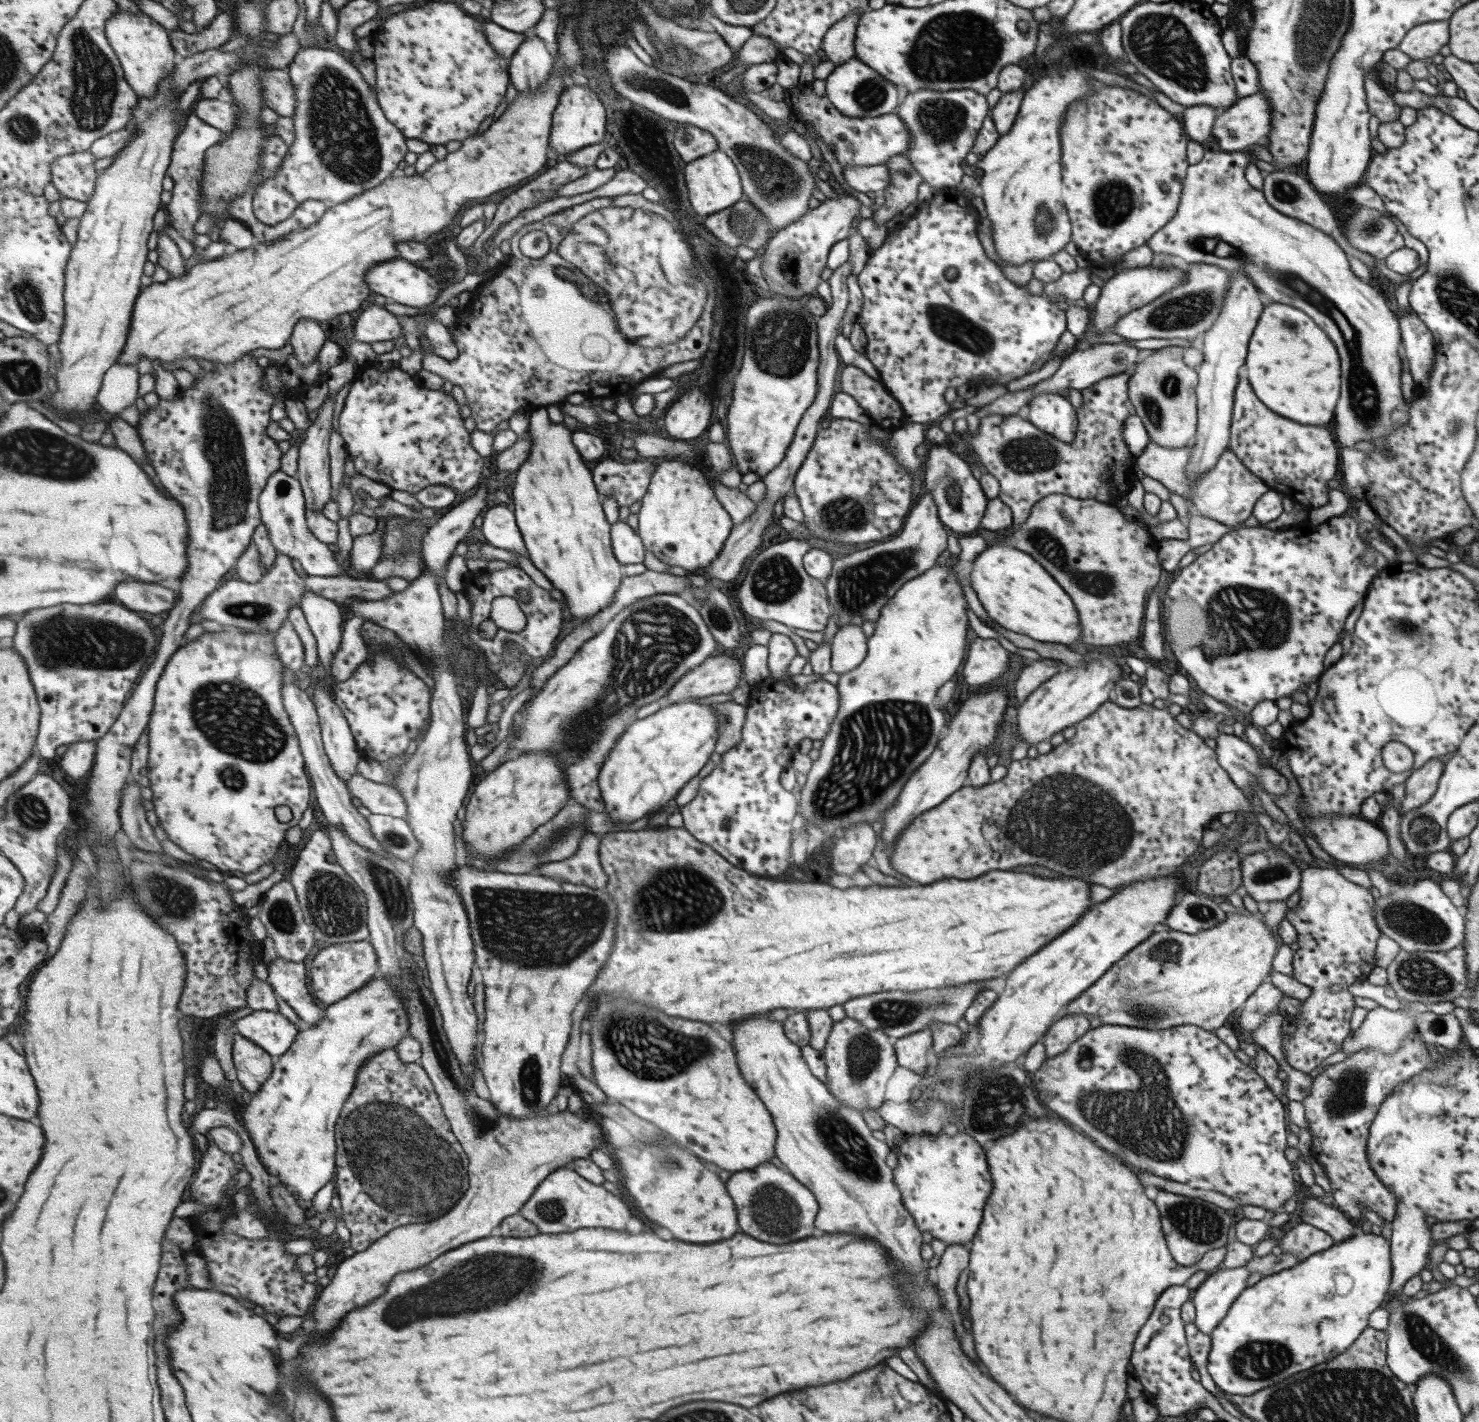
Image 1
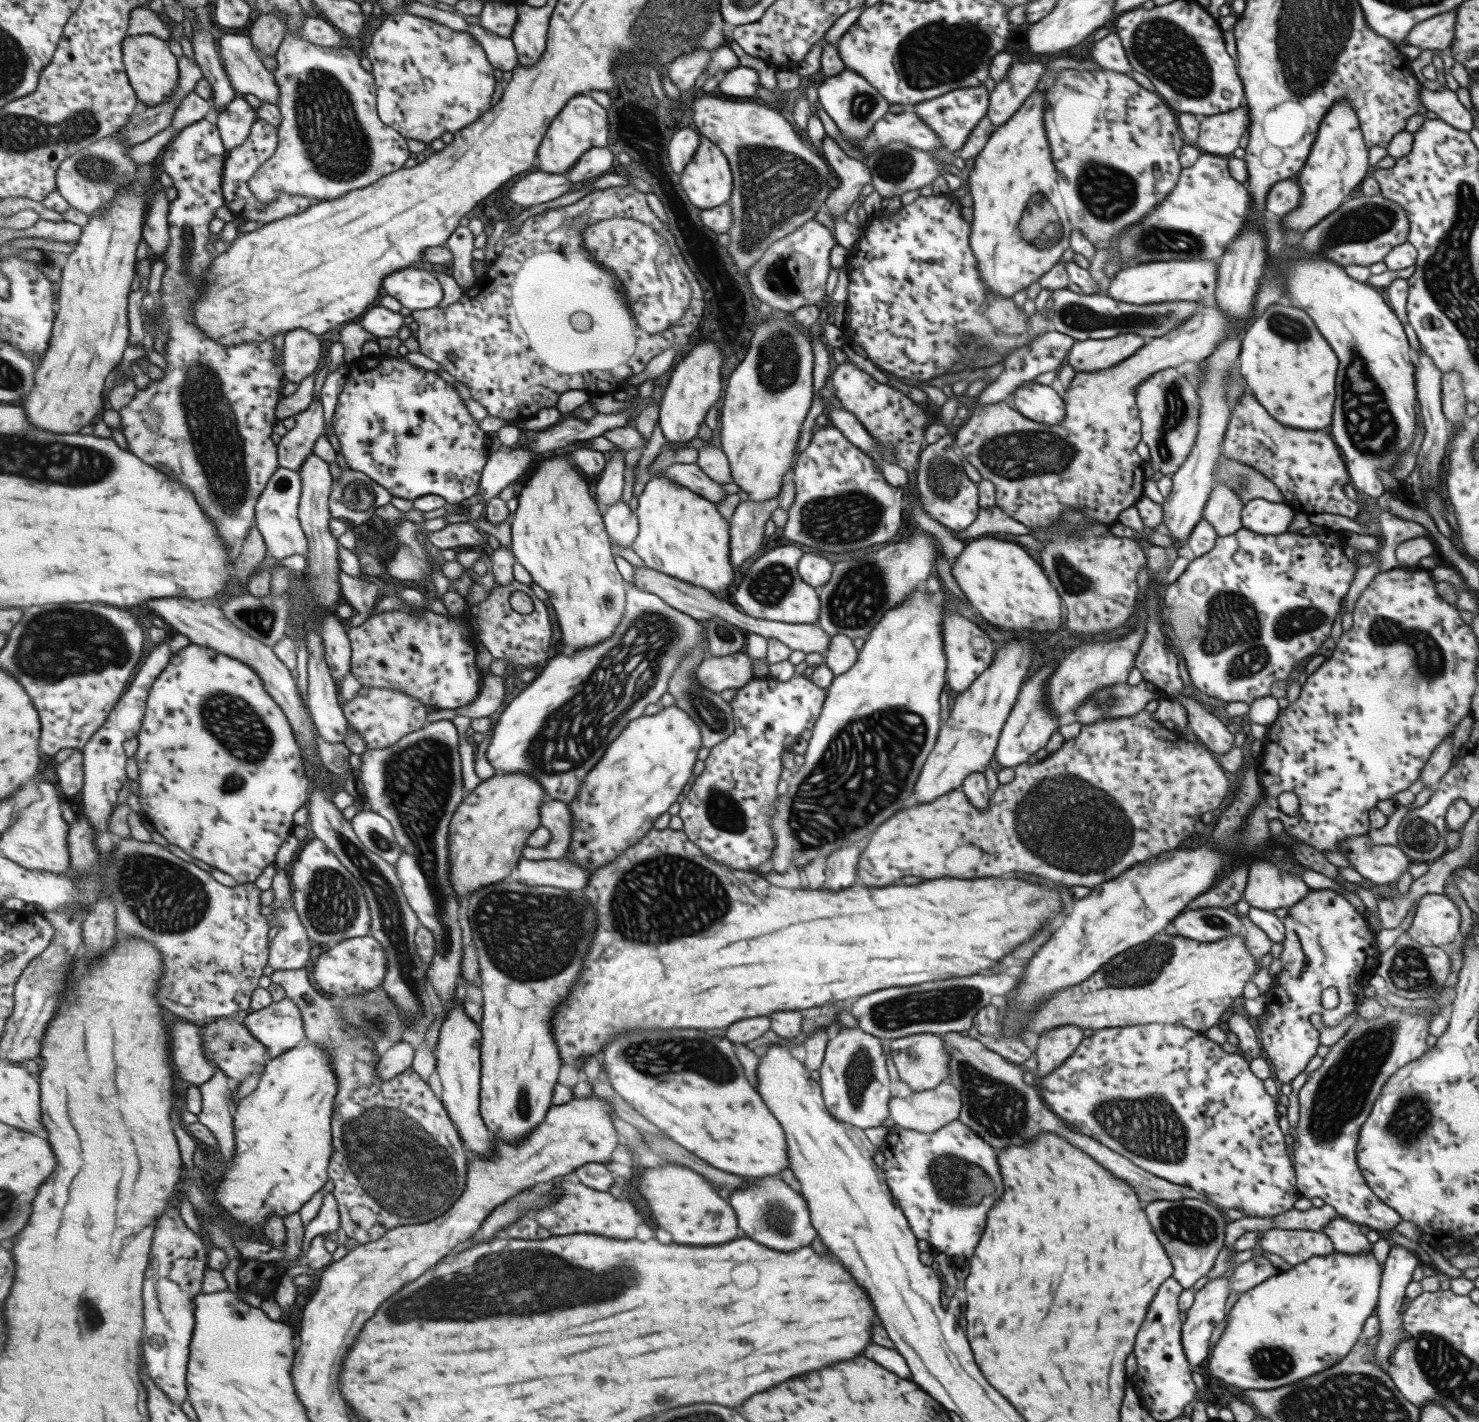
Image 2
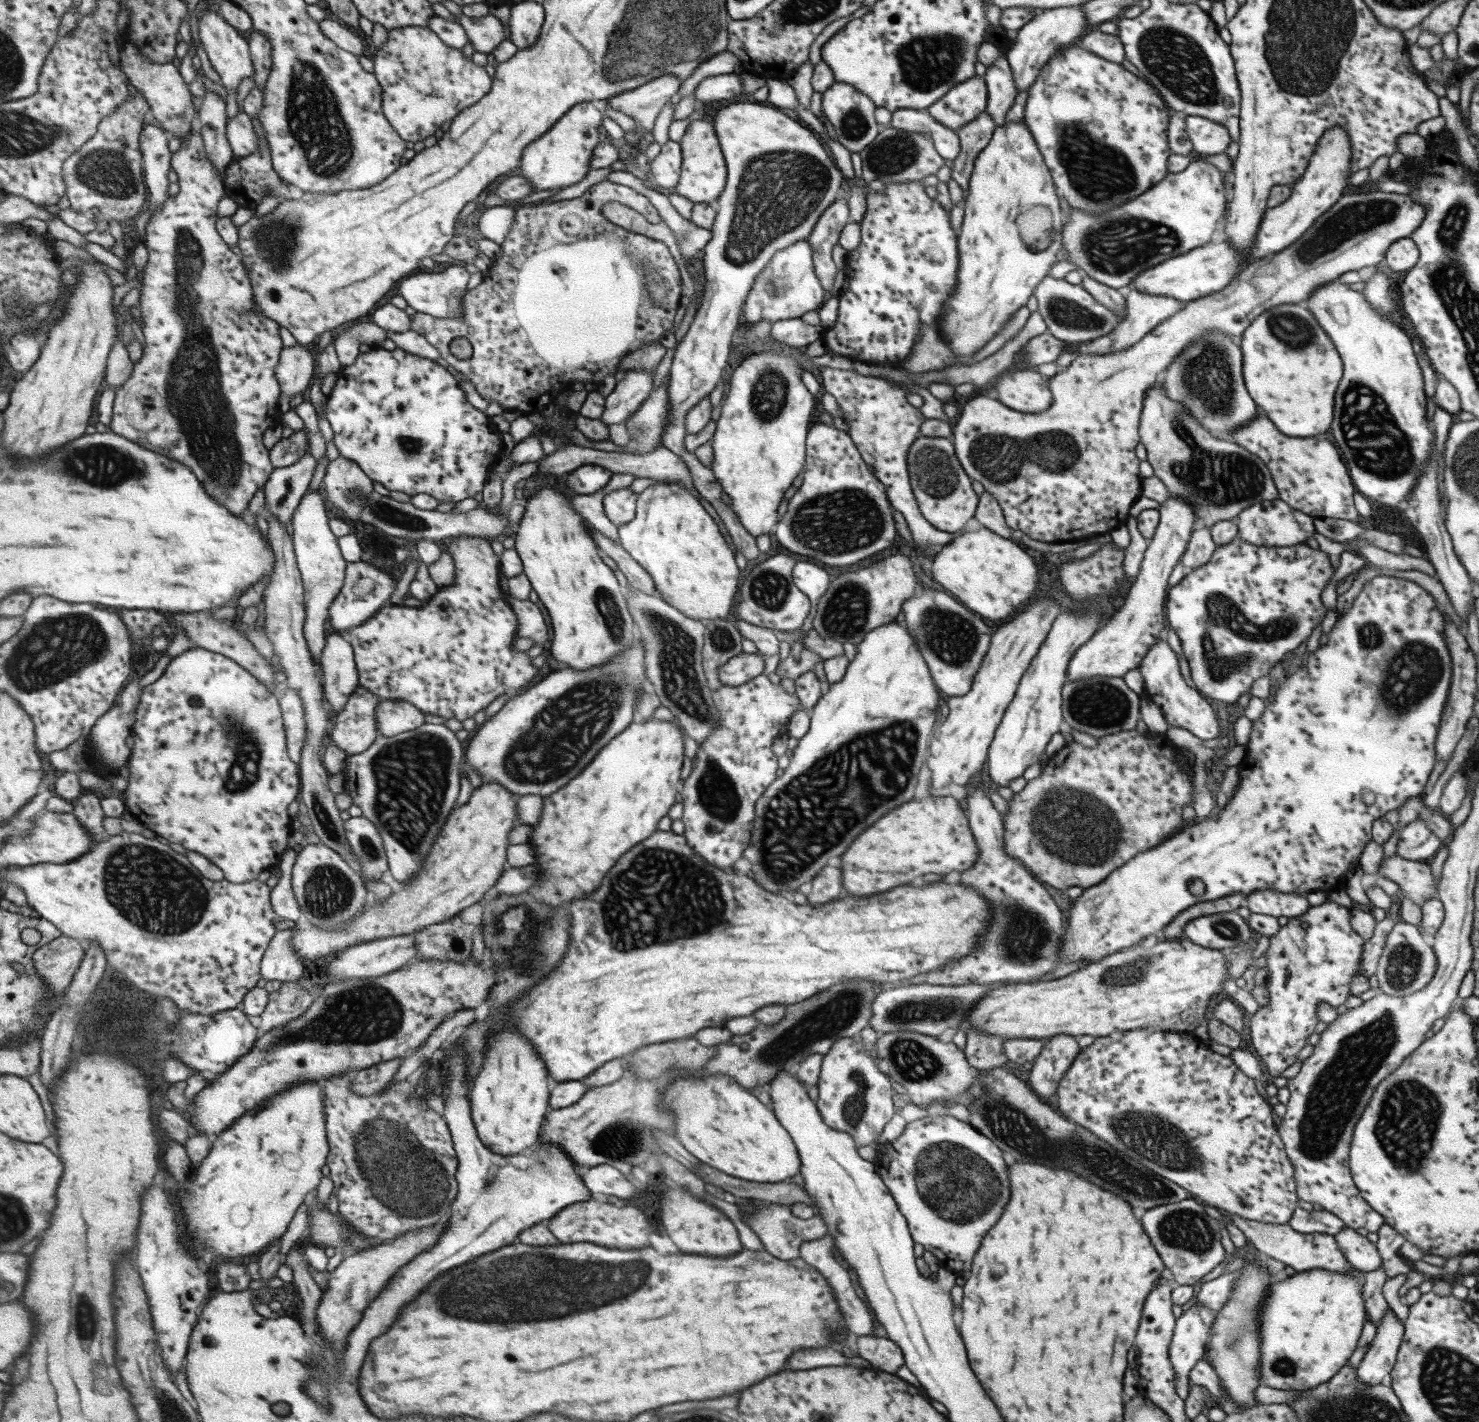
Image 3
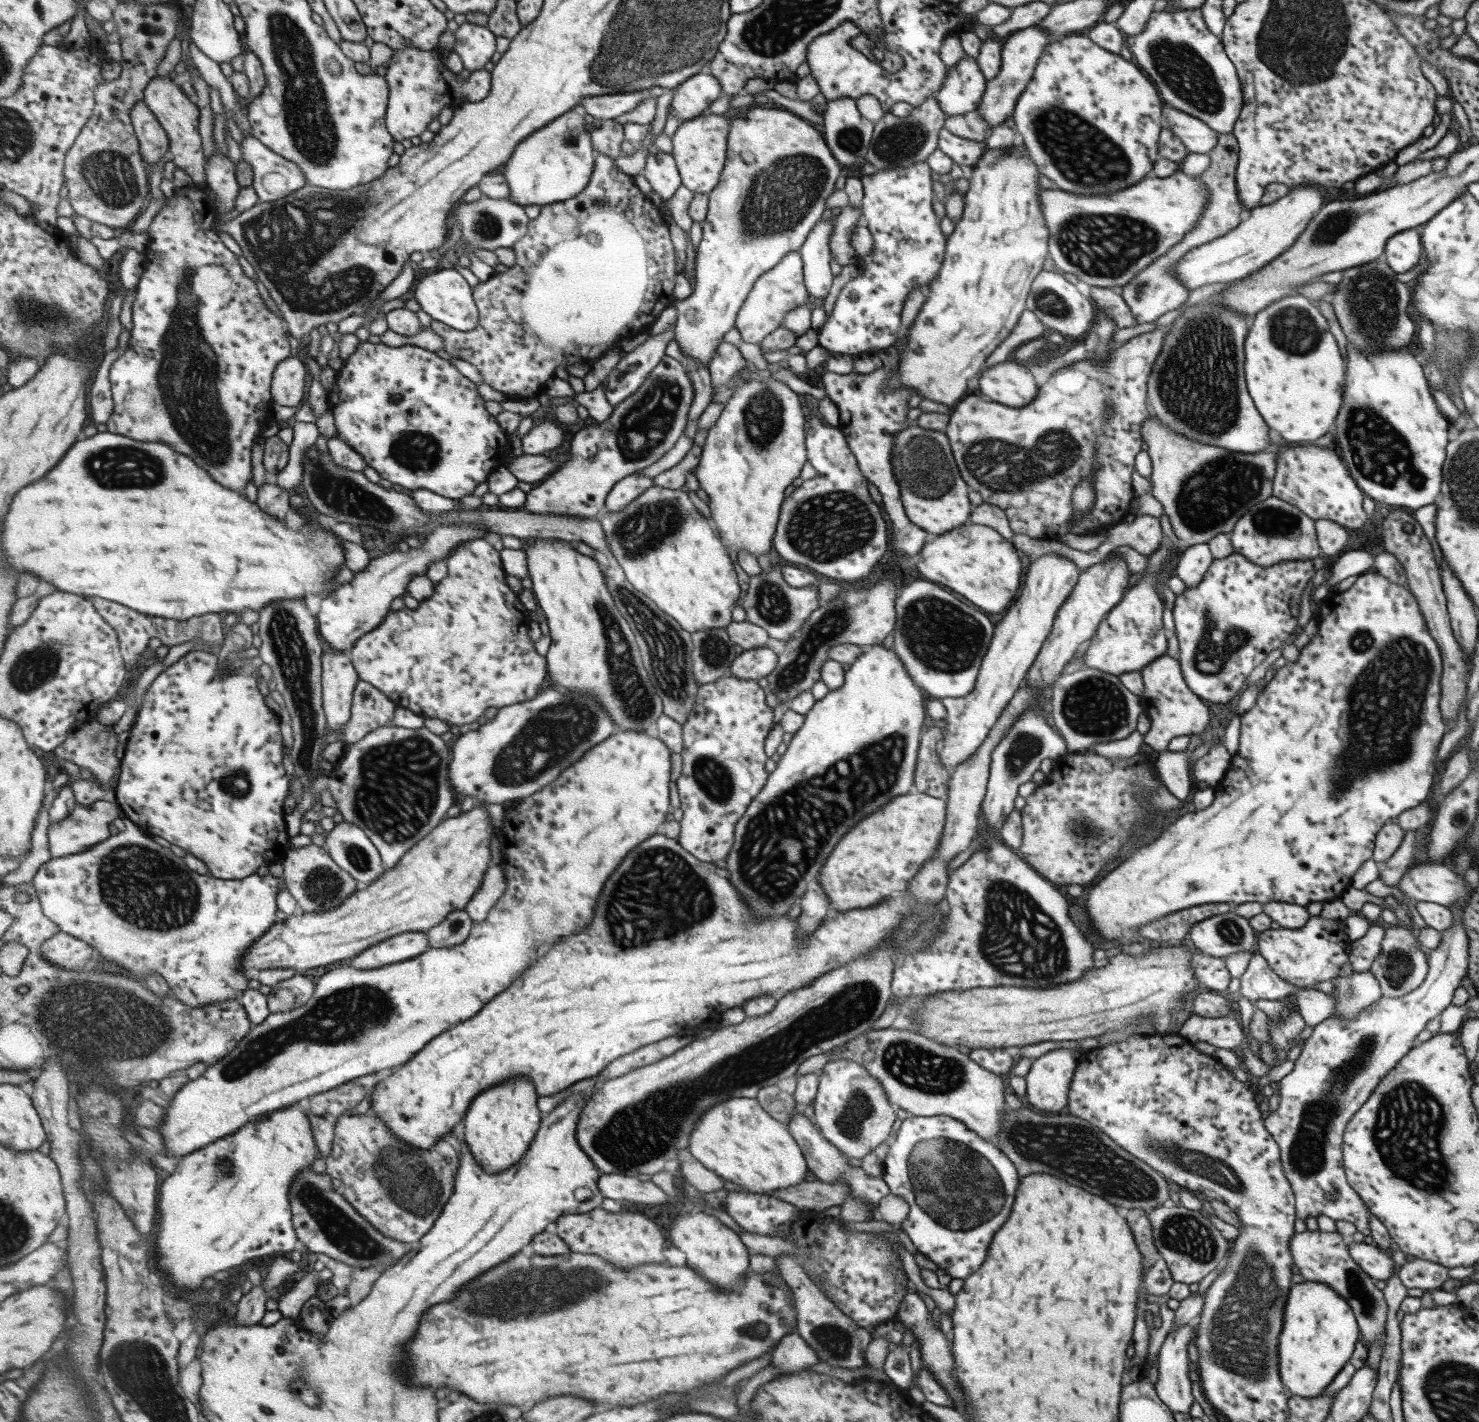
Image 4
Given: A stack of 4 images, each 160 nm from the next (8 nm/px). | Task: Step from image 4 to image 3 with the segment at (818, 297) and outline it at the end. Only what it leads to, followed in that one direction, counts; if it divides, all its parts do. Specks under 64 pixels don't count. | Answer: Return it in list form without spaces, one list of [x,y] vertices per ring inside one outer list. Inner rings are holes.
[[[837,194],[834,202],[823,210],[807,236],[808,243],[814,252],[812,254],[813,274],[819,286],[826,292],[832,289],[838,270],[831,261],[831,248],[837,244],[839,233],[848,222],[847,200],[843,200]]]

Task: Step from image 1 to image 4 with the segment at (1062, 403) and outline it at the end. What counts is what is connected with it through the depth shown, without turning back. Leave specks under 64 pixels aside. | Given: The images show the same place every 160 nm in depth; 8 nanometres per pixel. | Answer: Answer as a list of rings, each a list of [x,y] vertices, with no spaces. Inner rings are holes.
[[[999,360],[997,364],[981,370],[979,392],[993,402],[1013,408],[1029,404],[1038,387],[1029,371],[1015,360]]]

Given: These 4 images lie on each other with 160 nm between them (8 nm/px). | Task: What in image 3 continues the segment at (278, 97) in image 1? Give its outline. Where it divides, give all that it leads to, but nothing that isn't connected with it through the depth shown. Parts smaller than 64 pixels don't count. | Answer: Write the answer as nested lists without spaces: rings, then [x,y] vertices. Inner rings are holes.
[[[206,9],[199,16],[198,23],[199,40],[209,56],[209,60],[214,70],[220,75],[221,81],[227,90],[227,120],[237,116],[239,112],[239,106],[237,106],[237,90],[239,90],[239,84],[245,80],[245,78],[253,78],[256,76],[256,66],[251,54],[249,41],[245,40],[239,29],[231,26],[221,13],[215,9]]]

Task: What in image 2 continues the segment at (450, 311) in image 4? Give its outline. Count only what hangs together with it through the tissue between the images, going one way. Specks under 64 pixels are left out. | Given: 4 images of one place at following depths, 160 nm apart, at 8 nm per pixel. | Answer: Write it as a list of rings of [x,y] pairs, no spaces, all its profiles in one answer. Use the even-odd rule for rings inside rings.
[[[461,226],[447,242],[453,254],[452,277],[462,293],[472,289],[479,278],[473,272],[475,233],[468,226]],[[413,266],[400,270],[389,278],[385,278],[385,293],[411,312],[437,309],[443,302],[443,286],[435,274],[431,274],[428,266]]]

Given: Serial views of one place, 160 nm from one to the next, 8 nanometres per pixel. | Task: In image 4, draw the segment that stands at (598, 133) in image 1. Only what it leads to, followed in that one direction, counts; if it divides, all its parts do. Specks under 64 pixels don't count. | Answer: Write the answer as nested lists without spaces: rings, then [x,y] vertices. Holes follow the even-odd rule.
[[[577,105],[517,146],[516,153],[502,172],[515,203],[523,207],[536,205],[542,209],[567,202],[588,189],[596,170],[597,149],[591,128],[585,124],[587,114],[585,106]]]

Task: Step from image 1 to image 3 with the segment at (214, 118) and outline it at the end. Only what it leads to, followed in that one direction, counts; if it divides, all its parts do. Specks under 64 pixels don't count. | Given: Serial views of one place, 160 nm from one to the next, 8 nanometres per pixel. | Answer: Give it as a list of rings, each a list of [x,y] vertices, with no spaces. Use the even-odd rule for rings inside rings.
[[[245,110],[228,120],[227,139],[237,157],[251,156],[261,148],[253,117]]]

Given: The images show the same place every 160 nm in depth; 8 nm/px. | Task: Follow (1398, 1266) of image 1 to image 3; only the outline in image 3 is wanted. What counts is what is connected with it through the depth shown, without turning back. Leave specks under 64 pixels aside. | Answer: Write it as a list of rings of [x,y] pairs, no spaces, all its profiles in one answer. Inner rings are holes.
[[[1389,1307],[1383,1312],[1376,1333],[1355,1368],[1355,1380],[1364,1385],[1380,1384],[1393,1368],[1404,1326]]]

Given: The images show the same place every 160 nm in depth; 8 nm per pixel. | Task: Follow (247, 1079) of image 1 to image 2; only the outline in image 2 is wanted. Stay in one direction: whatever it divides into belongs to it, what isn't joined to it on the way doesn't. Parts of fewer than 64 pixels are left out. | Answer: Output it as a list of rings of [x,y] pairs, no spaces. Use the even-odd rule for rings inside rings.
[[[230,1017],[217,1019],[215,1022],[205,1023],[202,1027],[206,1057],[215,1067],[221,1067],[234,1082],[245,1082],[251,1074],[263,1074],[270,1059],[269,1050],[253,1036],[245,1022],[238,1022]]]

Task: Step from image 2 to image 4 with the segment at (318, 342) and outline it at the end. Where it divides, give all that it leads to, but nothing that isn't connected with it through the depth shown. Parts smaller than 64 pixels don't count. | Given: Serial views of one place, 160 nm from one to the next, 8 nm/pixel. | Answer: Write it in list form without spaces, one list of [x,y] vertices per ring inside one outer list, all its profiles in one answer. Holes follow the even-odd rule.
[[[289,357],[281,361],[273,377],[272,400],[281,406],[299,408],[306,401],[309,374],[301,358]]]

